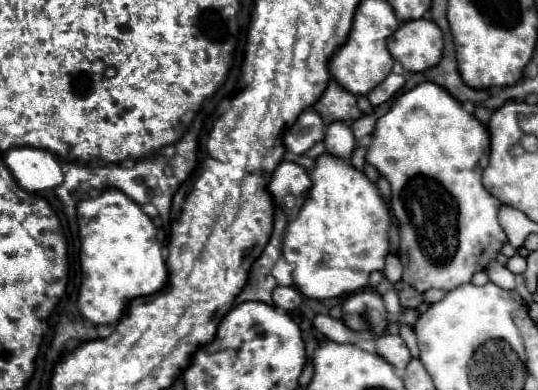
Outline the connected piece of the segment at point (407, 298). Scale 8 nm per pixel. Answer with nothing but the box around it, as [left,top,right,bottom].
[395,280,424,308]

